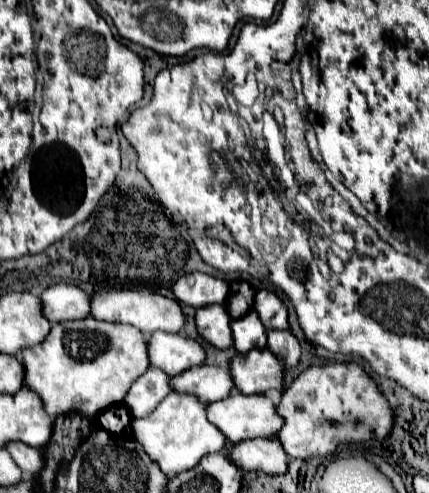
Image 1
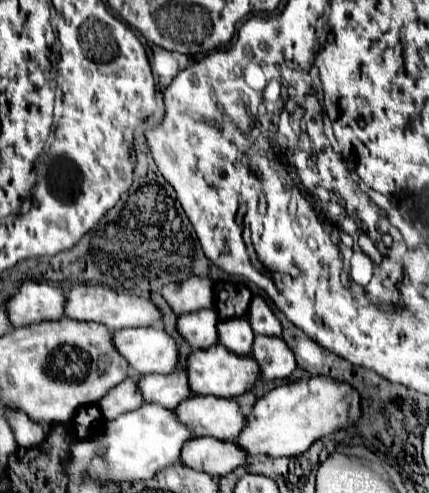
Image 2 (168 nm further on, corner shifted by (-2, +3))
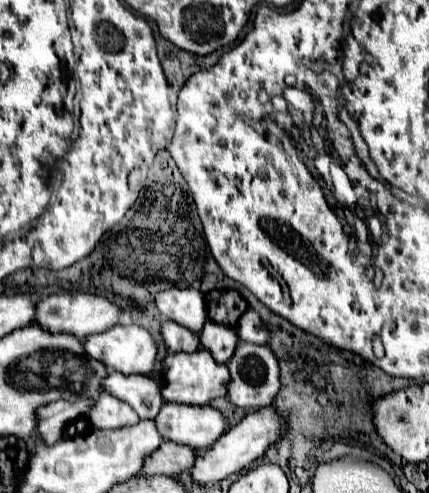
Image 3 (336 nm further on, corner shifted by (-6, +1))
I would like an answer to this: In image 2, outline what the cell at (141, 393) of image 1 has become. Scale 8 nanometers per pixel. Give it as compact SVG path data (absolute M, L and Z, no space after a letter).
M126 378L118 386L114 386L102 400L98 400L98 408L104 416L104 420L114 420L124 412L130 412L134 408L142 406L142 396L138 396L138 388L134 388L134 380Z

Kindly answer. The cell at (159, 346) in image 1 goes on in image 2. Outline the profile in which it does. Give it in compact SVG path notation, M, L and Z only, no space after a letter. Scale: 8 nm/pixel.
M160 326L116 330L112 344L136 374L170 374L178 362L174 338Z

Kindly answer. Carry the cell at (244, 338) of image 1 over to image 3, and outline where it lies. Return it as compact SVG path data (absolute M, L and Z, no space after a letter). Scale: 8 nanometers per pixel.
M208 320L200 332L200 344L212 352L216 362L226 364L240 342L236 330L230 330L230 326L218 326L216 322Z

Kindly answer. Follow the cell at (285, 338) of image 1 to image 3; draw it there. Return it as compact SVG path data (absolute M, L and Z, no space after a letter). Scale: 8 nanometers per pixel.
M240 342L240 346L236 348L234 356L230 358L230 386L228 386L228 400L232 400L236 406L242 408L262 408L262 406L270 406L272 398L278 394L280 390L280 366L278 366L278 358L272 352L270 346L254 346L254 344L246 344Z

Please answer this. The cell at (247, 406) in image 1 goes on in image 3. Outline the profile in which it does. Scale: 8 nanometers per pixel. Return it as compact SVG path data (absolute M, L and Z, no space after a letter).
M166 402L156 416L156 428L166 440L204 452L228 430L228 420L210 404Z

